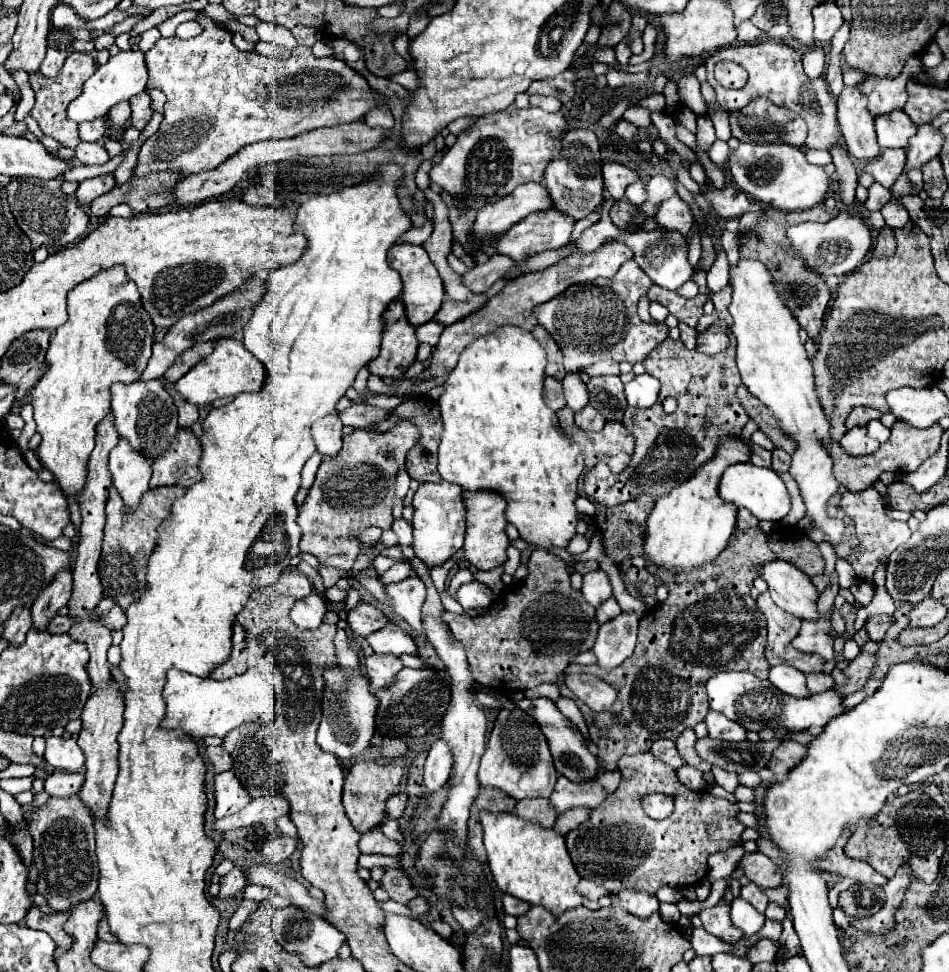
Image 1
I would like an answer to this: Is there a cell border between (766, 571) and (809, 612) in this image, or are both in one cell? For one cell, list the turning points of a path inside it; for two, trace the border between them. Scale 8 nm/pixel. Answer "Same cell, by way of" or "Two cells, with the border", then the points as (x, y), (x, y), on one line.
Same cell, by way of (787, 595)

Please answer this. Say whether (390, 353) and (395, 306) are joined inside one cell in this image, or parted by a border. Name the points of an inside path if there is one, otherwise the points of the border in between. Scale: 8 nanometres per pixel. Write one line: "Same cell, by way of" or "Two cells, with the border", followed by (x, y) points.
Same cell, by way of (390, 327)

